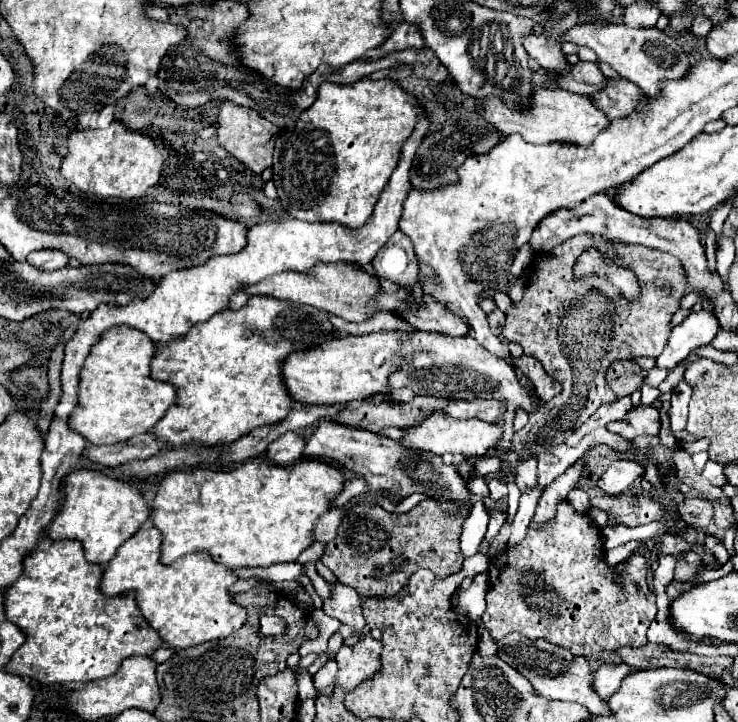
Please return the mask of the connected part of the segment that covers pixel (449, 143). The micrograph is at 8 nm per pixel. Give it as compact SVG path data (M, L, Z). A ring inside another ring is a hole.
M409 78L407 82L409 82L409 90L417 92L417 96L423 100L425 110L431 114L429 132L421 148L417 150L417 156L411 166L413 188L433 190L455 182L455 170L467 158L467 150L473 150L473 154L487 154L487 150L491 150L495 144L503 140L501 134L491 132L491 128L479 116L479 110L475 110L475 100L459 92L459 86L455 86L453 80L449 80L447 84L445 82L437 84L419 78Z

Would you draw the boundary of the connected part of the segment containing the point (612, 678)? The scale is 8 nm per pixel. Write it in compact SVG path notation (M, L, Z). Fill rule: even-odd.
M623 662L619 664L603 664L595 670L595 678L593 678L593 686L595 686L595 692L607 700L609 696L613 696L617 690L619 690L619 684L621 680L631 672L631 668Z

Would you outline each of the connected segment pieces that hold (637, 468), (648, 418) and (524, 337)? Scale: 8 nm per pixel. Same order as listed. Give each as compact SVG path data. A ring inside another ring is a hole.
M615 460L599 478L599 490L615 496L625 492L637 478L645 474L645 466L637 460Z
M633 406L623 420L607 424L609 432L615 432L627 440L635 436L657 436L659 434L659 410L653 406Z
M579 234L545 254L535 254L529 266L529 282L523 298L519 302L511 302L511 308L505 312L507 322L503 336L509 342L517 342L525 356L537 358L545 372L561 382L563 390L539 412L531 414L523 430L515 432L515 442L519 444L515 444L513 452L503 456L503 462L509 462L511 470L515 470L517 454L521 456L523 452L525 456L525 450L529 450L529 454L539 456L545 444L549 446L561 438L565 440L585 420L589 420L601 404L615 402L617 396L605 382L607 368L611 362L623 358L657 358L667 344L671 332L669 322L679 308L679 300L685 290L685 270L679 258L647 246L619 244L599 236ZM589 248L597 248L603 258L613 260L617 266L633 270L637 280L643 282L643 296L631 302L623 298L621 290L611 286L607 278L599 278L597 274L575 278L573 266L583 250Z

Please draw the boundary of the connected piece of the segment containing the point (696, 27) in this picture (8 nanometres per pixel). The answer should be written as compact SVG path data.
M695 16L693 24L691 24L691 32L697 34L697 36L703 36L711 30L711 22L705 18L705 16Z

